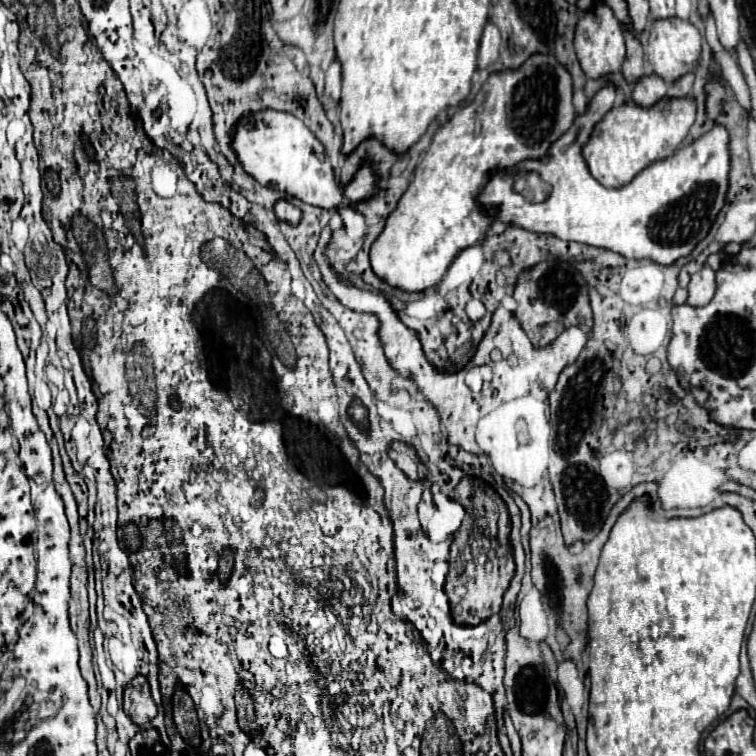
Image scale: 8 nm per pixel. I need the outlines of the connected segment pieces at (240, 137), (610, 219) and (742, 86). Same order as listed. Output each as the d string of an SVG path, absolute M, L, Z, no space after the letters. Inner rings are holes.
M262 110L248 118L242 118L236 126L232 148L238 154L244 170L262 186L282 190L306 204L320 206L324 210L350 208L356 202L374 198L378 190L378 176L372 162L364 162L346 186L338 184L322 142L302 120L288 112Z
M608 82L594 94L586 112L576 116L572 128L550 146L544 158L524 160L512 168L496 170L482 188L478 204L486 212L496 210L496 222L520 226L530 232L552 234L560 240L606 248L624 258L648 258L670 266L678 258L692 254L696 244L708 236L718 212L726 204L732 166L730 134L726 126L716 124L710 132L702 134L688 146L682 146L672 156L646 166L624 188L612 190L592 178L580 150L588 142L594 124L614 106L614 98L616 88ZM522 170L536 170L542 180L552 186L550 200L530 204L512 190L514 176Z
M712 16L706 18L706 40L708 40L712 52L716 54L716 62L720 64L720 70L722 70L722 76L726 78L728 88L738 98L742 108L750 110L750 90L748 90L748 86L744 82L744 76L742 76L742 72L738 68L738 62L730 56L728 50L724 50L724 46L720 46L720 40L716 36L716 26L714 26Z

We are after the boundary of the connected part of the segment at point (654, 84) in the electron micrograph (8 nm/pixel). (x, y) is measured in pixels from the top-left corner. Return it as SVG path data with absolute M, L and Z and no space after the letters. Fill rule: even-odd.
M650 74L650 76L642 76L636 84L634 84L634 90L632 90L632 102L636 102L638 106L652 106L654 102L658 102L660 98L666 96L666 82L656 76L656 74Z

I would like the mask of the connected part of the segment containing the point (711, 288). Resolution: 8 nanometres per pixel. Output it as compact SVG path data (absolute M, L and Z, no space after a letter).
M708 264L690 278L688 284L688 304L690 306L704 306L712 300L716 292L716 270Z

